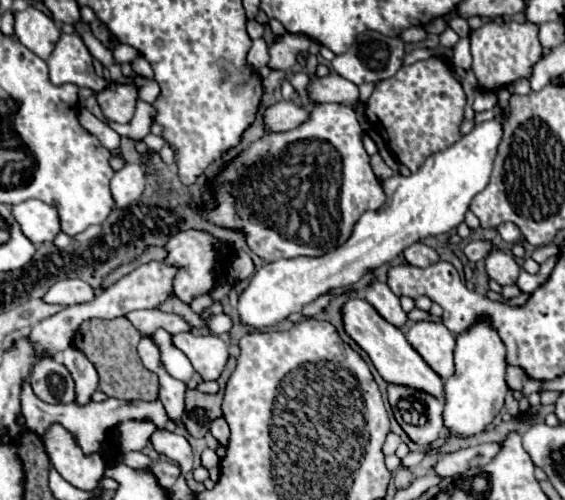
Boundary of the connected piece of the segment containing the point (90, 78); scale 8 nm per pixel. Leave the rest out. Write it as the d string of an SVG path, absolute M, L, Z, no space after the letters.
M61 34L55 50L51 52L49 80L51 84L75 84L79 88L91 88L93 92L103 92L109 82L99 78L91 64L91 54L83 40L75 34Z

